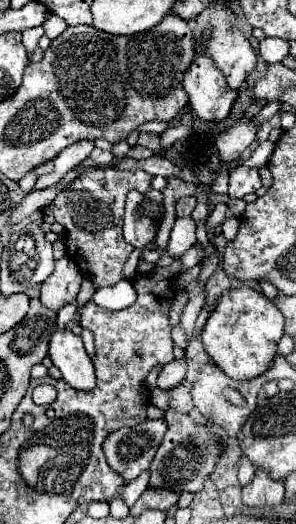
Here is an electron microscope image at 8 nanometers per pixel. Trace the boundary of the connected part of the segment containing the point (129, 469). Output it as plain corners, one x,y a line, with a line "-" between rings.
148,419
144,425
122,427
116,433
110,433
102,443
110,469
116,471
126,483
136,479
150,467
166,431
168,425
164,419

